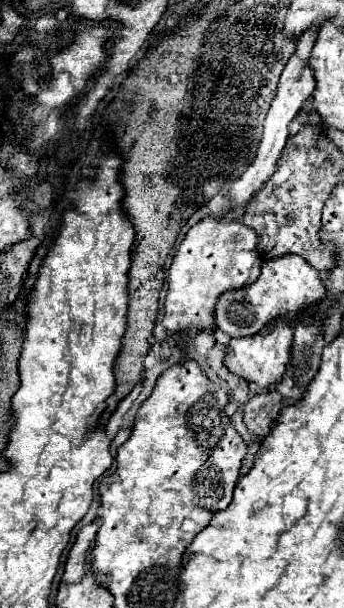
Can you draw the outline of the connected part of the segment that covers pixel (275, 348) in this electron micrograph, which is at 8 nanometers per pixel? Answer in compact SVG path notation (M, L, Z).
M278 321L266 329L266 333L258 333L252 337L242 337L242 339L230 339L226 347L226 357L224 365L228 367L230 373L256 383L258 387L268 387L272 383L280 383L280 379L286 373L288 357L290 357L290 347L292 347L292 327L286 321Z

